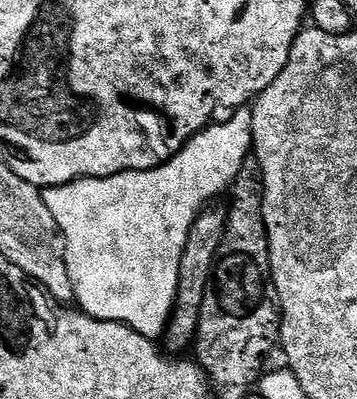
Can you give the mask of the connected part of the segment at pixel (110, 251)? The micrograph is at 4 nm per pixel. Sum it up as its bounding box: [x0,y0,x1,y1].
[41,108,253,340]

